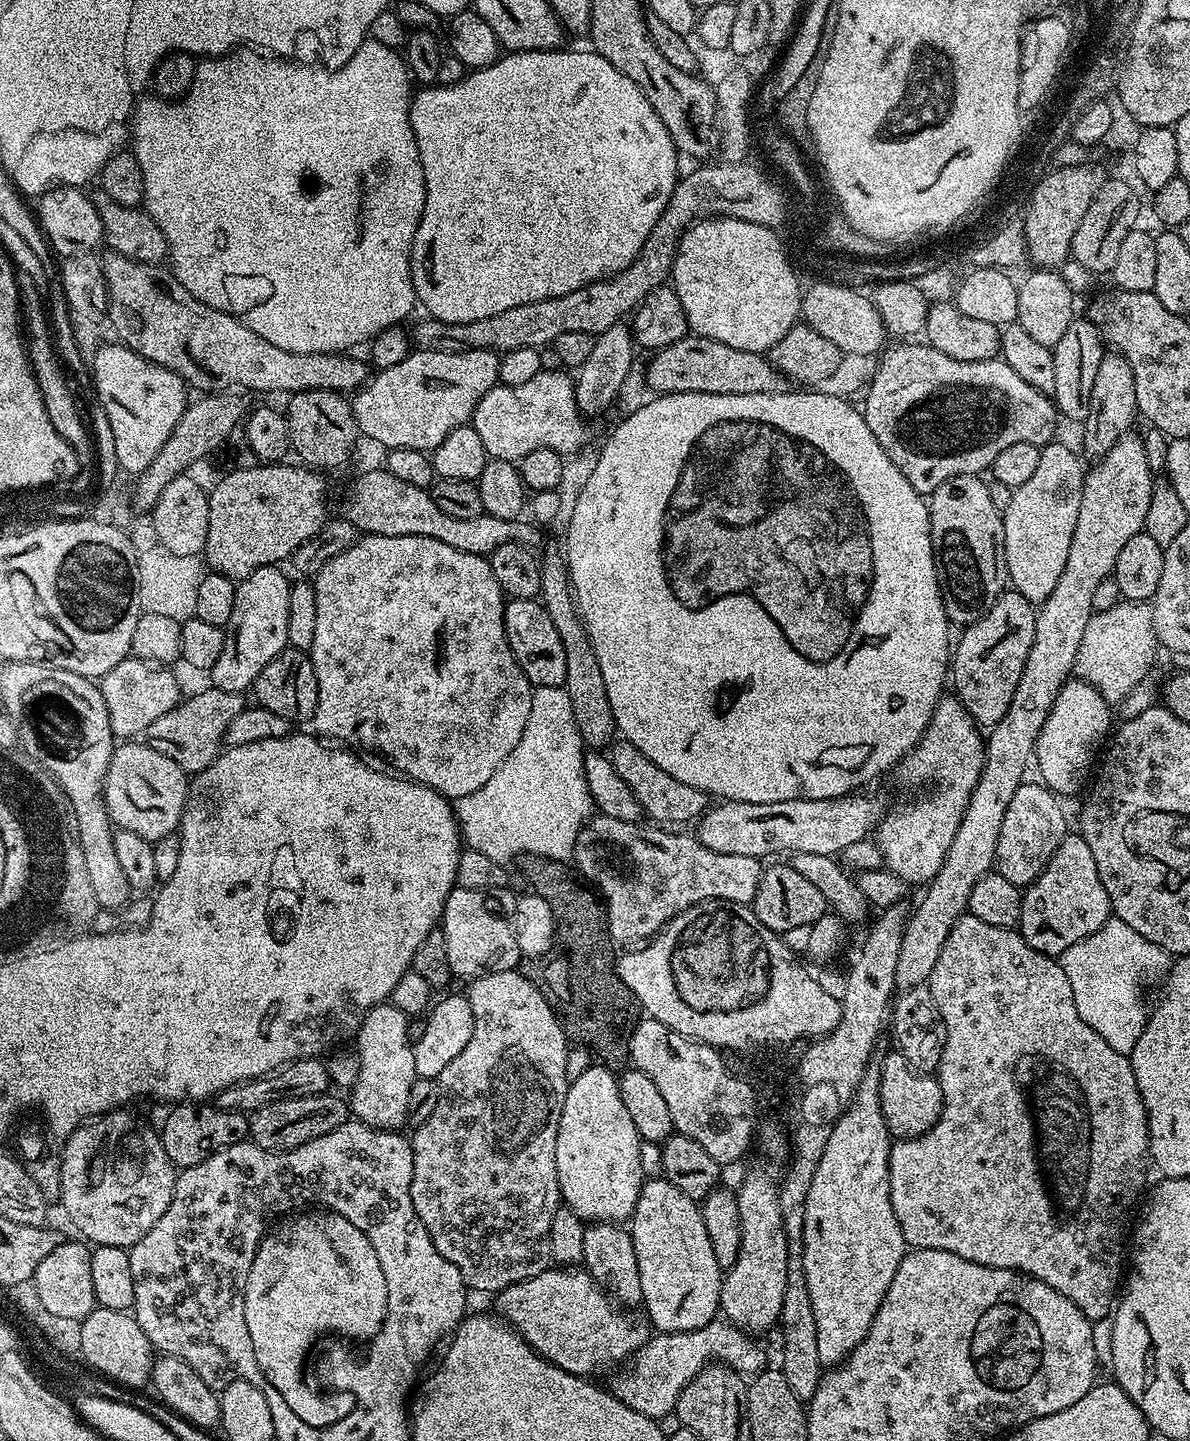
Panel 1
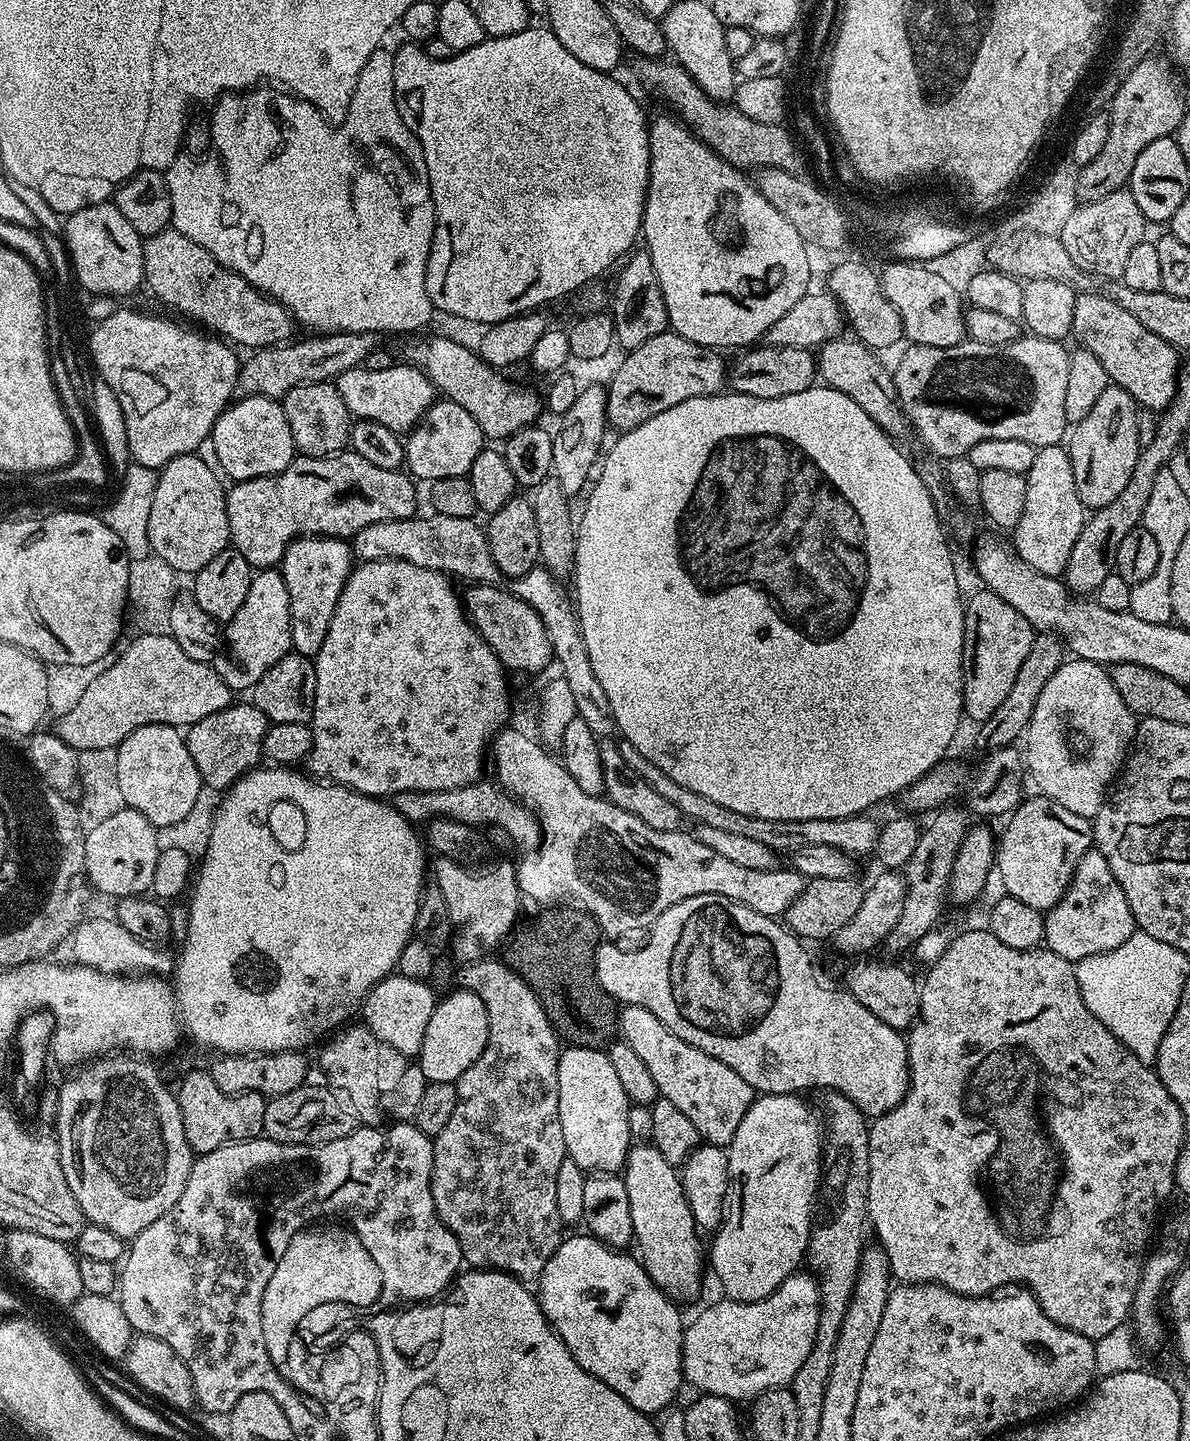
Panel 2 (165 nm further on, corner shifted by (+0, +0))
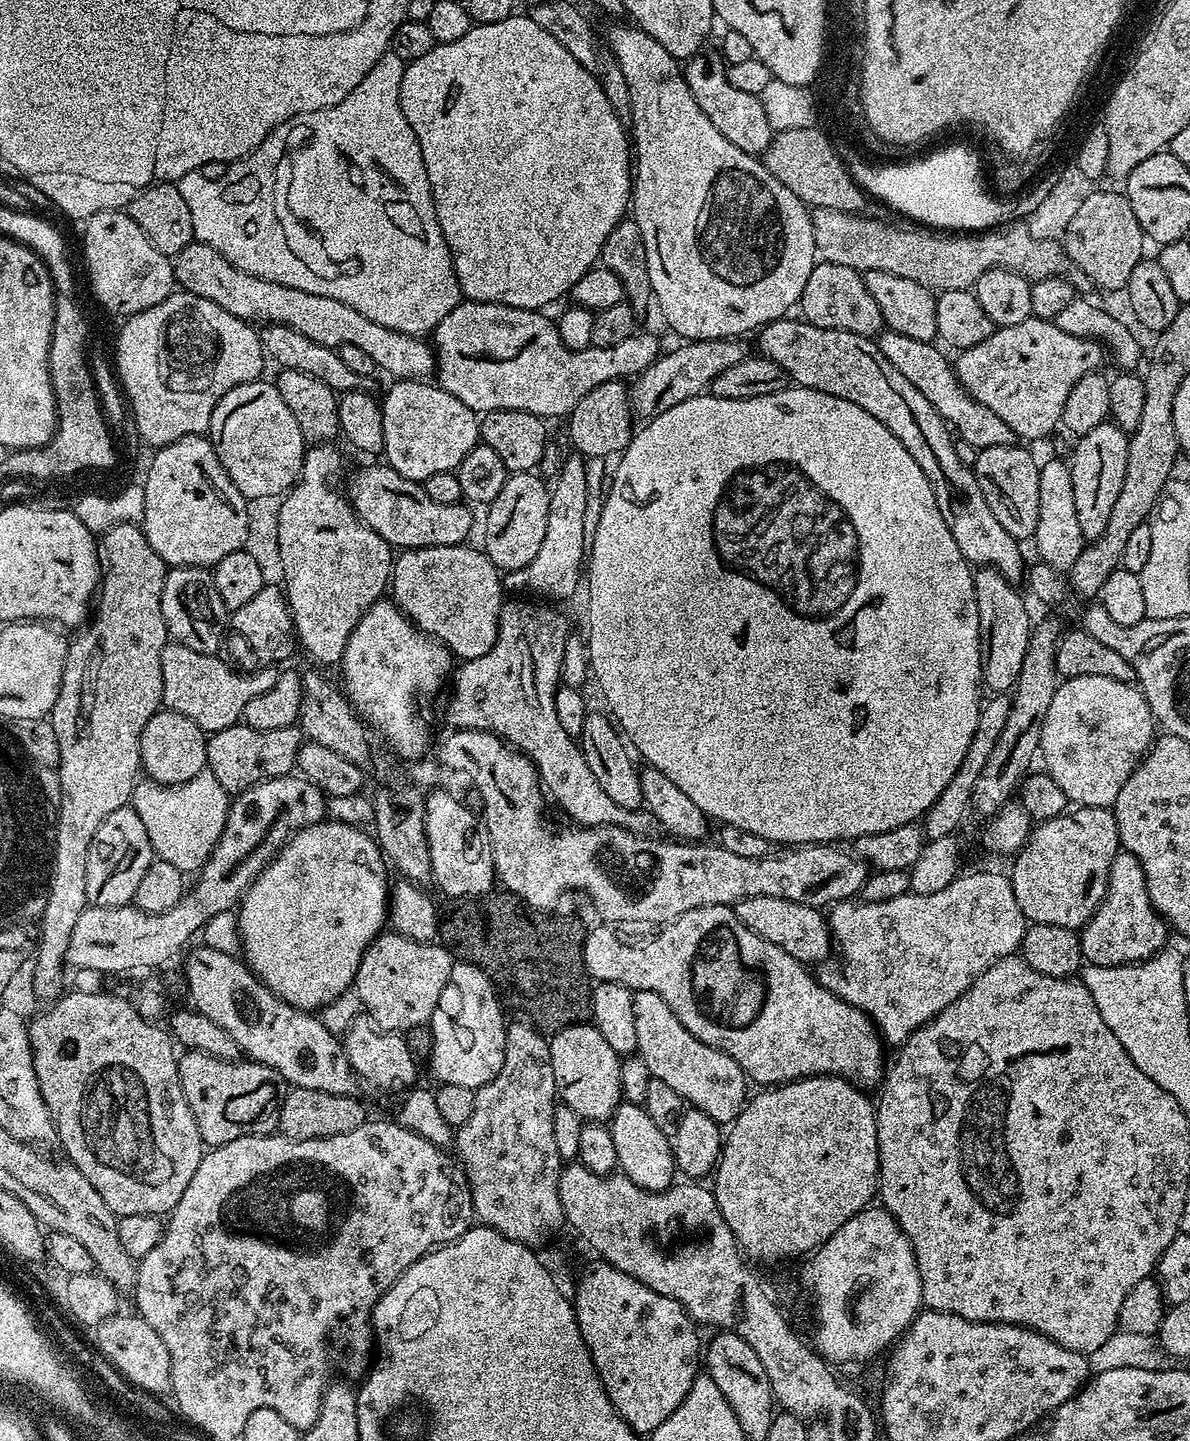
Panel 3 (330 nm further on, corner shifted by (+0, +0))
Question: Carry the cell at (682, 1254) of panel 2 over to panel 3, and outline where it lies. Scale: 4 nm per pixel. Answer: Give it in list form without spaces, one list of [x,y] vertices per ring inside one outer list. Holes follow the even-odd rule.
[[[620,1103],[611,1118],[610,1127],[614,1138],[614,1151],[618,1154],[618,1168],[621,1173],[628,1176],[630,1182],[634,1182],[642,1190],[652,1192],[666,1191],[674,1184],[678,1173],[674,1154],[672,1153],[672,1141],[658,1125],[646,1114],[643,1104]]]

